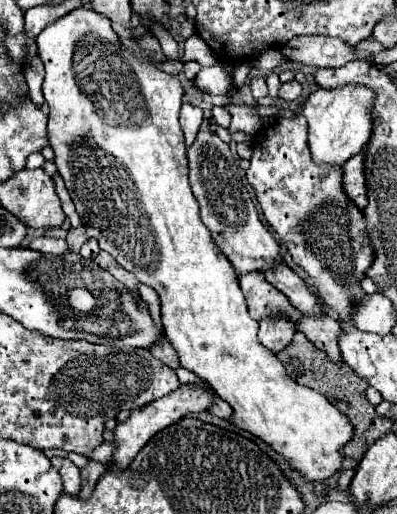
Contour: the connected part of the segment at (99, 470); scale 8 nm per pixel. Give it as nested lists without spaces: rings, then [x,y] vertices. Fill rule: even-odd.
[[[89,458],[89,464],[81,470],[81,492],[79,492],[79,498],[89,498],[91,492],[93,492],[93,486],[95,482],[107,472],[107,466],[101,464],[101,462],[95,462]]]

